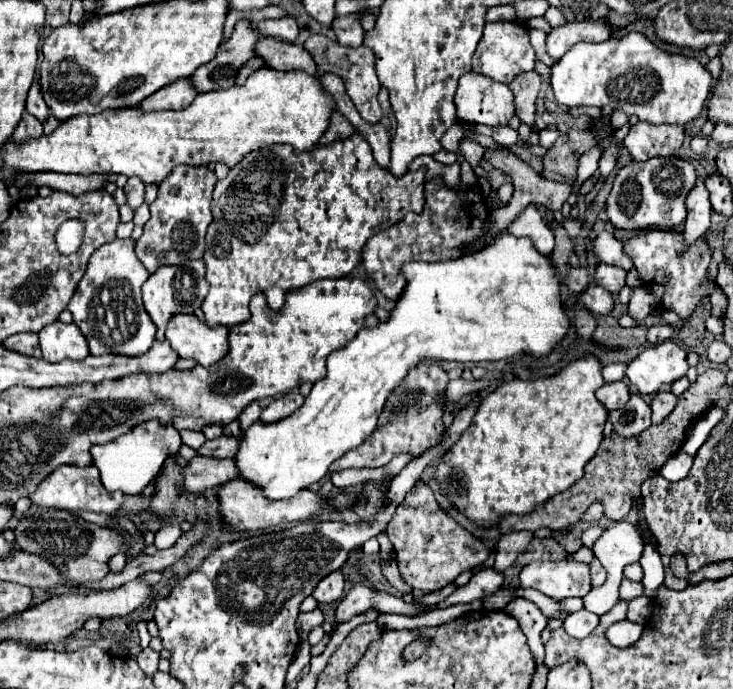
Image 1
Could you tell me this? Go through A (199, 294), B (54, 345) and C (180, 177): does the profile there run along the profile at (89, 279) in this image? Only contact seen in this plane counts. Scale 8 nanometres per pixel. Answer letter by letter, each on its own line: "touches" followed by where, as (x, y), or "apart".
A: touches (146, 309)
B: touches (83, 335)
C: touches (140, 259)

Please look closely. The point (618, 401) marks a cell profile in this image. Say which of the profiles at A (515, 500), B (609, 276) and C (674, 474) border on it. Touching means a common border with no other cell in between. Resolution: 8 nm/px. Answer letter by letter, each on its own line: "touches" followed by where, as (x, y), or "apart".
A: touches (600, 399)
B: apart
C: apart

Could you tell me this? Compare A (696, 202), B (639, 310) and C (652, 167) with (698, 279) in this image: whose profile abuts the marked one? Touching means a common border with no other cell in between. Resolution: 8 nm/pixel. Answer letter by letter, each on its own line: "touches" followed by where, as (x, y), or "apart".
A: touches (694, 241)
B: touches (650, 293)
C: touches (658, 228)

